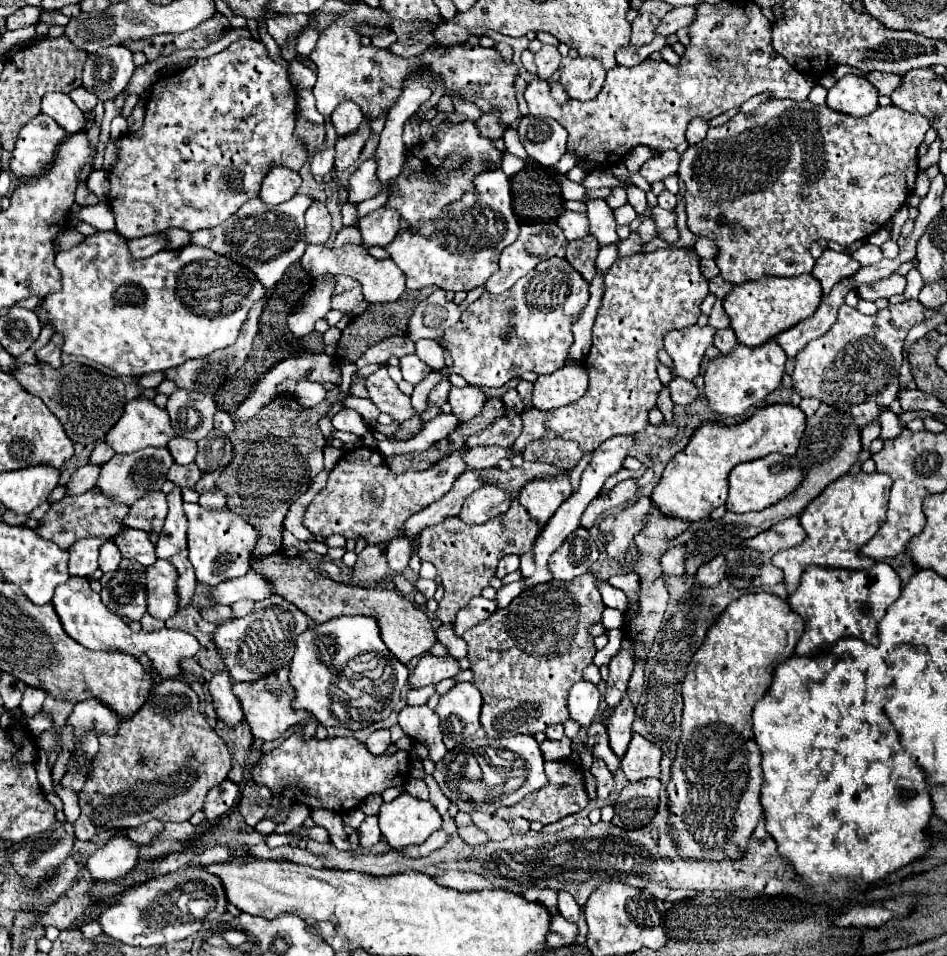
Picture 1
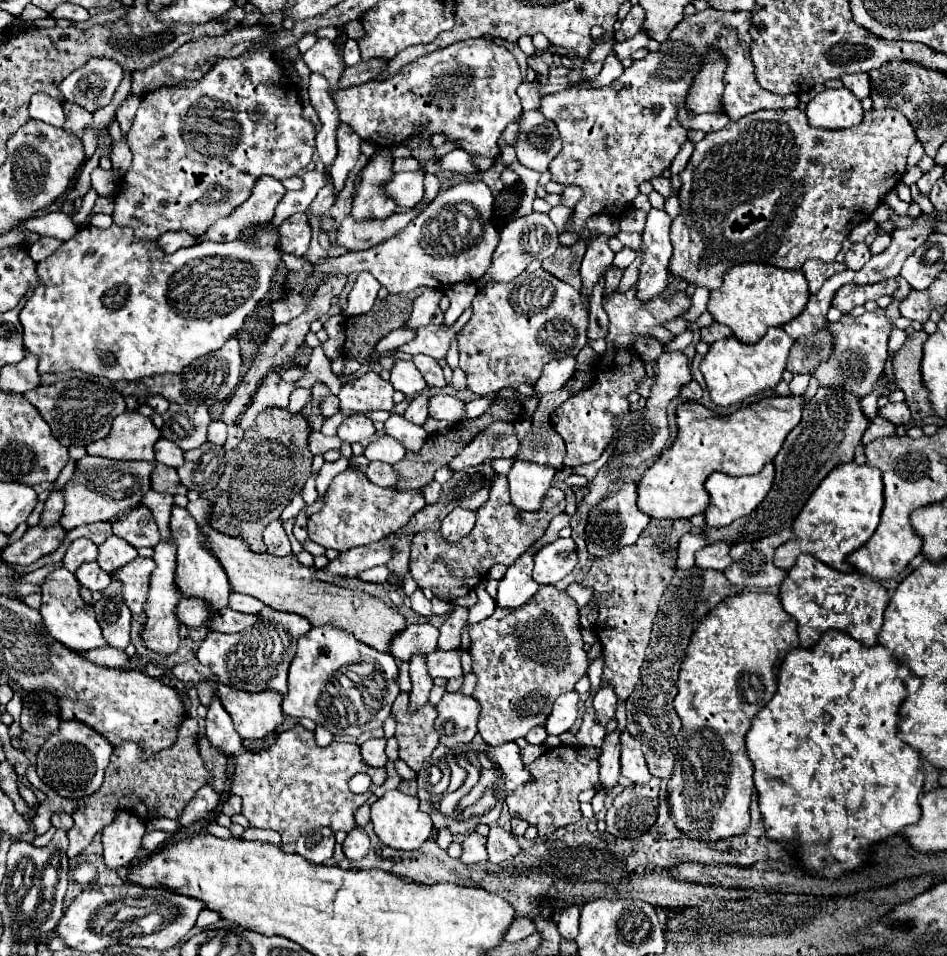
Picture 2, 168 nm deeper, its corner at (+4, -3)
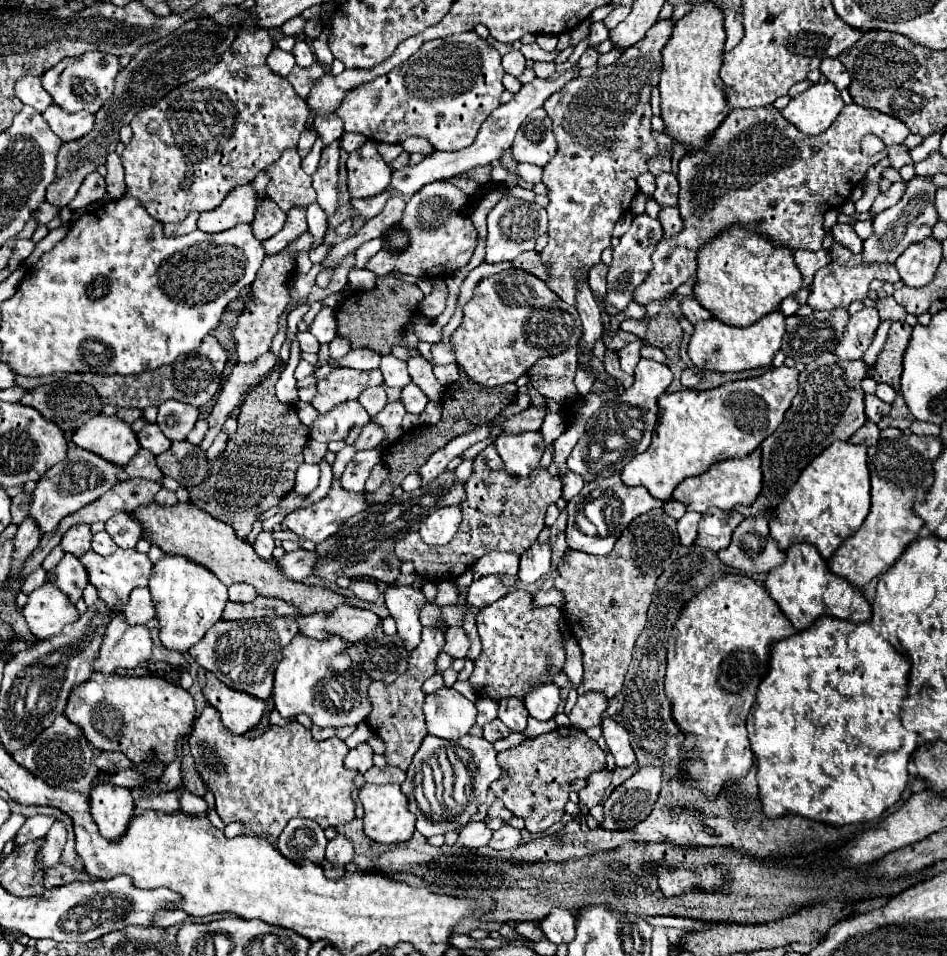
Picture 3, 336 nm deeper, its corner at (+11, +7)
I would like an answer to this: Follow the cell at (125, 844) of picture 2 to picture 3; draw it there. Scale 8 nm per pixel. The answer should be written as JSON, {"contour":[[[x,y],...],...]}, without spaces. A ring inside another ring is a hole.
{"contour":[[[99,773],[91,785],[91,817],[105,839],[117,839],[125,833],[135,805],[129,789],[113,785],[111,775]]]}

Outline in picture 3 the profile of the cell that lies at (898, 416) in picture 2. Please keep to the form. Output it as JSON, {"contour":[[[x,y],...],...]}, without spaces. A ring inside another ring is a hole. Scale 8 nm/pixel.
{"contour":[[[865,395],[865,417],[867,421],[879,423],[887,413],[889,413],[891,405],[883,403],[877,395]]]}

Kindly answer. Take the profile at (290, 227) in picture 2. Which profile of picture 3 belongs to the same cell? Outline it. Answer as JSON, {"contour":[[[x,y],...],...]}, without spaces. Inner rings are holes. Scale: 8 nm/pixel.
{"contour":[[[261,199],[257,203],[257,213],[251,223],[251,229],[259,241],[265,241],[277,231],[281,231],[283,223],[285,223],[285,213],[271,199]]]}

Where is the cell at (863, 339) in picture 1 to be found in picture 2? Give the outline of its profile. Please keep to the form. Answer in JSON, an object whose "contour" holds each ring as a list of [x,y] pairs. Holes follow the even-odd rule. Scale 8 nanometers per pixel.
{"contour":[[[876,309],[874,313],[864,313],[862,317],[850,317],[844,315],[836,323],[828,323],[828,331],[832,333],[832,351],[830,359],[822,361],[814,369],[814,377],[818,379],[820,387],[844,387],[846,391],[852,391],[858,399],[864,399],[868,393],[872,393],[878,379],[884,375],[884,363],[888,357],[888,337],[892,329],[906,330],[912,325],[910,319],[898,317],[890,319],[886,315],[886,309]]]}

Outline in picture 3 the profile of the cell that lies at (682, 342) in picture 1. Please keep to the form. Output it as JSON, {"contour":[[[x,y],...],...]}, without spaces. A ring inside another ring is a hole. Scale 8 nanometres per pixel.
{"contour":[[[639,359],[633,385],[617,395],[613,401],[607,401],[589,417],[589,425],[585,425],[583,437],[573,447],[573,453],[567,459],[569,471],[581,475],[585,481],[595,481],[599,477],[611,477],[619,473],[627,461],[631,461],[637,453],[643,453],[651,443],[651,433],[657,427],[657,397],[665,393],[673,379],[673,373],[667,365],[661,365],[653,359]]]}

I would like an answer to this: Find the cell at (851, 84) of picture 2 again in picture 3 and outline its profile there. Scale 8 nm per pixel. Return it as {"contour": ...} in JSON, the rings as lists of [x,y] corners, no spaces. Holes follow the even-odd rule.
{"contour":[[[827,57],[825,61],[821,61],[819,71],[821,71],[821,73],[827,77],[827,81],[831,81],[839,91],[847,89],[849,83],[851,83],[849,73],[845,73],[845,67],[841,65],[839,59],[829,59],[829,57]]]}

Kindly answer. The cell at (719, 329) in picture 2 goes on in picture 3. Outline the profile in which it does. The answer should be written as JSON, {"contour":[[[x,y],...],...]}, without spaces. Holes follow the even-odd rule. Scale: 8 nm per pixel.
{"contour":[[[683,299],[683,301],[681,301],[681,313],[683,313],[683,317],[685,317],[691,325],[695,325],[695,323],[699,323],[699,321],[705,321],[705,319],[711,319],[711,313],[705,311],[695,299]]]}

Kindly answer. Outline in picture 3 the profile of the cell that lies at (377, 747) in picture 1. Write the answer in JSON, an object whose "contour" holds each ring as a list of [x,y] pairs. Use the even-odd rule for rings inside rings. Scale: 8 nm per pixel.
{"contour":[[[359,743],[357,749],[349,751],[345,757],[345,767],[355,769],[357,773],[365,773],[373,767],[373,751],[367,743]]]}

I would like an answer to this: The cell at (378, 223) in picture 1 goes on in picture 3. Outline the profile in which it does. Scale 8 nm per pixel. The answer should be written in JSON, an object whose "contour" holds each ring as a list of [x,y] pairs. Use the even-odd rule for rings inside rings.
{"contour":[[[367,141],[357,151],[349,153],[349,195],[351,197],[373,197],[389,187],[391,169],[381,159],[373,141]]]}

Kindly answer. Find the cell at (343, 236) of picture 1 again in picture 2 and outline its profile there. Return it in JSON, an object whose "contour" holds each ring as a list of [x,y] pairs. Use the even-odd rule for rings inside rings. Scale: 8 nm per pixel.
{"contour":[[[414,211],[406,213],[394,213],[392,217],[384,221],[354,221],[352,217],[346,217],[342,225],[338,227],[336,245],[344,247],[346,251],[362,251],[376,243],[382,243],[384,239],[390,239],[400,231],[400,227],[406,227],[406,223],[414,217]]]}

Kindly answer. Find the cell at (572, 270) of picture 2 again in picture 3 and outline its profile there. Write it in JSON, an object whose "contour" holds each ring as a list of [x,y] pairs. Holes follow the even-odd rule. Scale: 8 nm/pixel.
{"contour":[[[535,251],[521,253],[517,259],[511,261],[511,267],[521,269],[521,271],[527,271],[527,273],[543,279],[543,281],[547,279],[547,271],[545,271],[545,267],[543,267],[541,261],[539,261],[539,253],[535,253]]]}

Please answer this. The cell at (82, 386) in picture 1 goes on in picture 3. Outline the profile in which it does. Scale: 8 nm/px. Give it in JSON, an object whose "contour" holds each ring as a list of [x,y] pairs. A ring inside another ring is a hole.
{"contour":[[[63,381],[41,385],[29,391],[27,395],[23,395],[21,405],[37,409],[61,431],[75,431],[79,425],[99,415],[103,407],[99,395],[87,383],[67,385]]]}

